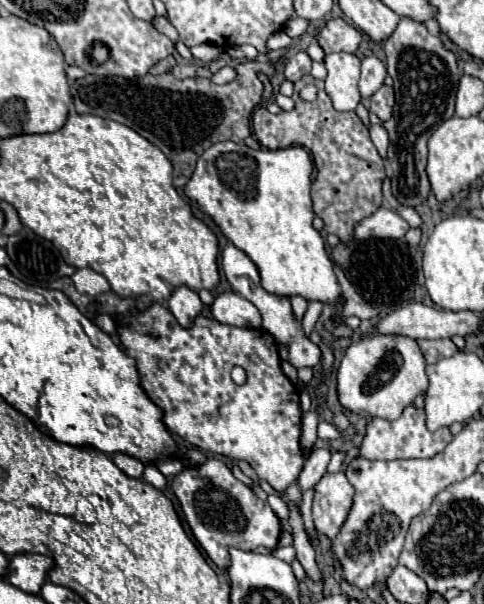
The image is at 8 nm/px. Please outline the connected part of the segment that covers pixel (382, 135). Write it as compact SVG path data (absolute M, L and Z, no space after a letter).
M371 124L369 132L371 132L371 140L373 140L379 156L381 156L381 158L387 158L387 144L389 144L389 140L387 140L385 128L383 128L381 124Z

